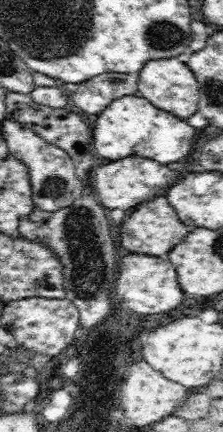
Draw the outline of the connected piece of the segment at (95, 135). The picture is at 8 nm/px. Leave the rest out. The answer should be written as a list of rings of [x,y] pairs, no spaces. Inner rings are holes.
[[[125,95],[113,103],[95,121],[97,129],[92,130],[92,143],[97,147],[97,153],[105,159],[117,161],[127,155],[149,157],[159,163],[173,163],[183,159],[191,151],[191,139],[195,129],[187,122],[187,118],[179,119],[175,115],[153,107],[145,97]],[[143,139],[149,141],[149,147],[143,147]]]

